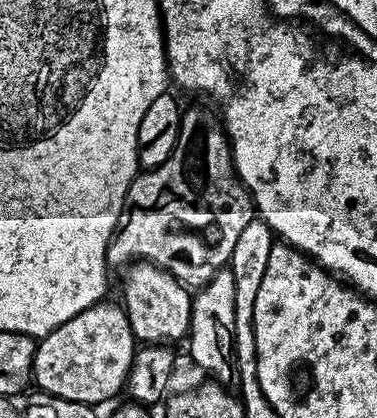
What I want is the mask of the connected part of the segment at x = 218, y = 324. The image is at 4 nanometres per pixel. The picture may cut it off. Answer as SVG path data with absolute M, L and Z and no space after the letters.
M229 270L214 274L203 287L196 289L189 323L189 356L206 372L206 377L226 386L235 380L233 331L235 330L235 280Z

